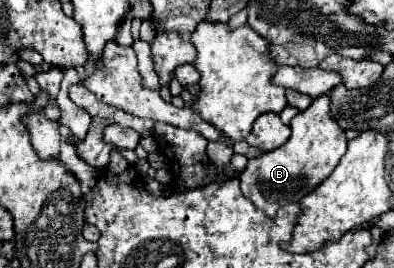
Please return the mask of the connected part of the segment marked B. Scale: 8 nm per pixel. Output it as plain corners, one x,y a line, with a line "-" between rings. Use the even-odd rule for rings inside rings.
327,94
313,100
313,104
299,112
291,120
291,138
259,158
251,158
245,170
237,176
241,182
241,192
247,200
251,200
265,216
275,218
277,210
283,204
299,202
305,194
315,190
339,164
343,154
347,152
345,132
331,120
329,116
329,100

